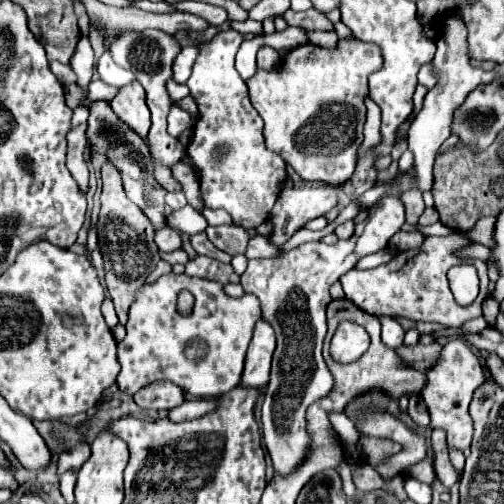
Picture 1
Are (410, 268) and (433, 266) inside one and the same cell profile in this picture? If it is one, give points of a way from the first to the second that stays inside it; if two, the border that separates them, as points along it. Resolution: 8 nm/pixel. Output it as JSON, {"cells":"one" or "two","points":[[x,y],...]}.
{"cells":"one","points":[[421,265]]}

